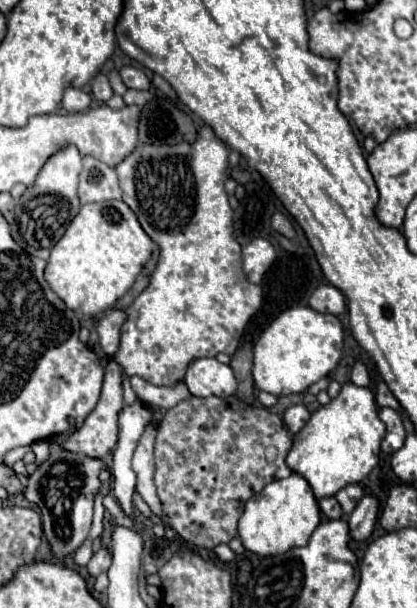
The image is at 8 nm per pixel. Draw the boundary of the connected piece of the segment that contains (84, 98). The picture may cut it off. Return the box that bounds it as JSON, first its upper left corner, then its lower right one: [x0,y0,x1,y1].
[62,88,92,112]

